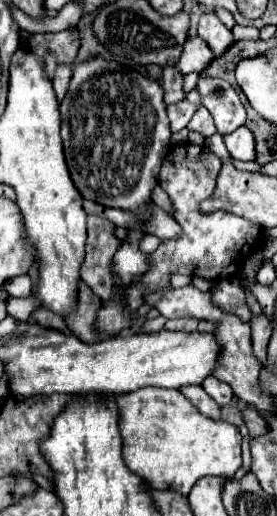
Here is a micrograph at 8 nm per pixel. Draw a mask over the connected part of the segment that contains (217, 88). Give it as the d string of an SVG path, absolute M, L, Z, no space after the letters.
M204 78L198 80L198 90L202 104L210 110L218 134L230 134L246 122L246 110L240 102L238 92L230 86L230 82L222 78Z

